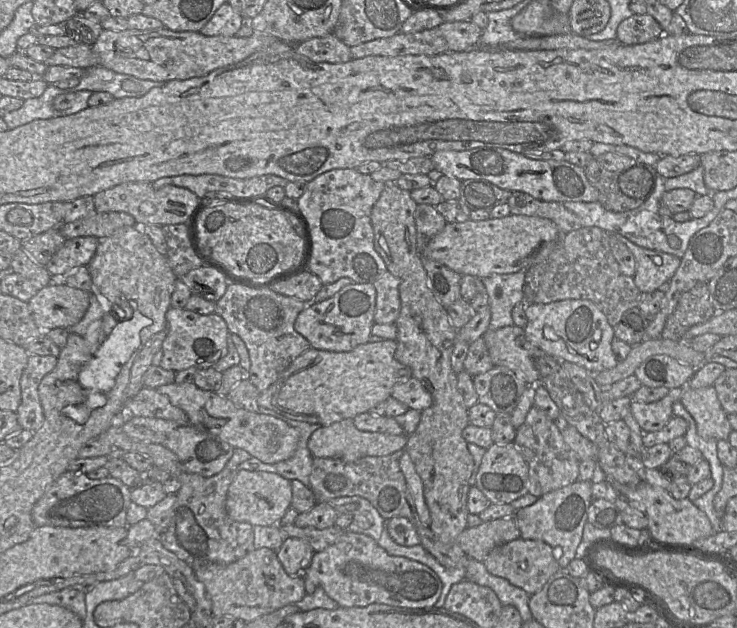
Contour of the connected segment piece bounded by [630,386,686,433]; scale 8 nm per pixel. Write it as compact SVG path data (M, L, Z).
M686 386L670 389L664 398L651 403L643 403L636 400L631 402L631 411L637 423L644 432L661 430L673 415L673 405L680 402Z

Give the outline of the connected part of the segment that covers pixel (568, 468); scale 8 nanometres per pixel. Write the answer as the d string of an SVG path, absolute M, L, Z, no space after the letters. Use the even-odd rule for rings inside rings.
M533 405L524 423L516 430L514 444L528 465L528 492L536 497L565 487L578 480L579 460L565 442L561 429L548 415Z

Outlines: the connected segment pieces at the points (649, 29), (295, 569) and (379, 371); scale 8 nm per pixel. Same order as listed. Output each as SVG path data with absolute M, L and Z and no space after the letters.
M633 14L617 28L617 40L623 45L643 44L665 34L660 24L649 14Z
M288 537L277 550L277 557L287 574L303 576L309 567L314 551L304 540Z
M383 339L360 344L349 352L310 347L296 357L272 385L260 391L258 405L289 419L320 426L353 419L385 402L395 385L412 377L411 369L395 359L396 346L396 340Z

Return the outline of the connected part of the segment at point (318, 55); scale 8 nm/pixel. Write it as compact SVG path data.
M333 33L299 42L295 47L297 53L314 62L345 63L352 59L350 47Z

